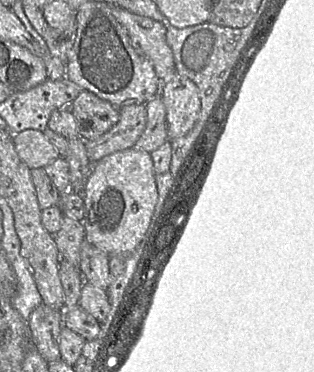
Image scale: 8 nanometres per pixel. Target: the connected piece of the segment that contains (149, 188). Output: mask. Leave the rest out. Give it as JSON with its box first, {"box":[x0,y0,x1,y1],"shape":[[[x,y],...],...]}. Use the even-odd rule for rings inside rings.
{"box":[82,147,158,256],"shape":[[[131,147],[103,157],[92,165],[82,198],[85,240],[109,256],[131,251],[146,233],[158,200],[151,153]]]}

